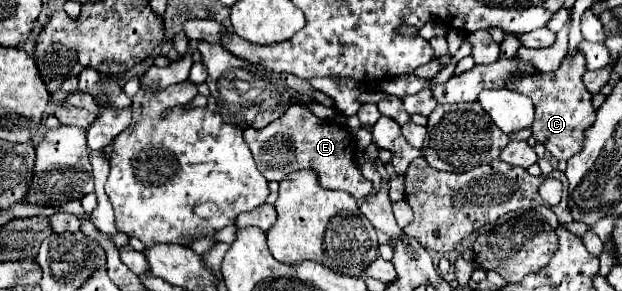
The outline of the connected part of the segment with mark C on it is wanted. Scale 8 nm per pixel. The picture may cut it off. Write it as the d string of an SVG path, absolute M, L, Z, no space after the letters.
M575 54L571 60L563 60L563 64L559 66L559 70L555 72L541 72L539 76L519 76L509 80L509 90L517 90L525 96L529 96L535 104L535 122L531 126L533 136L543 142L543 146L557 158L557 160L569 160L575 152L581 150L583 146L583 130L589 128L595 122L595 108L591 106L591 94L587 92L587 88L583 86L583 76L585 72L585 58L583 54Z

